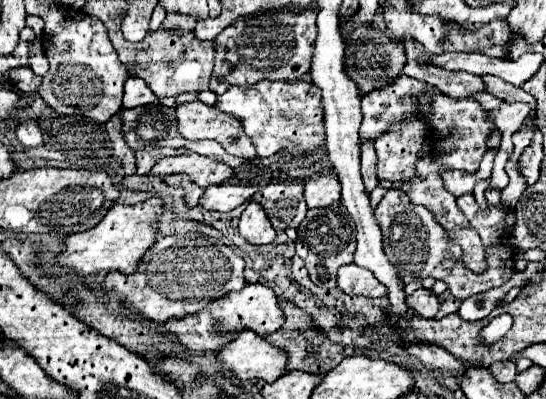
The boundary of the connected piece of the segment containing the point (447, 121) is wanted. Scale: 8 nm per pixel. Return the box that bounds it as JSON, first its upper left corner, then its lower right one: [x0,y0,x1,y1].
[408,98,496,272]

